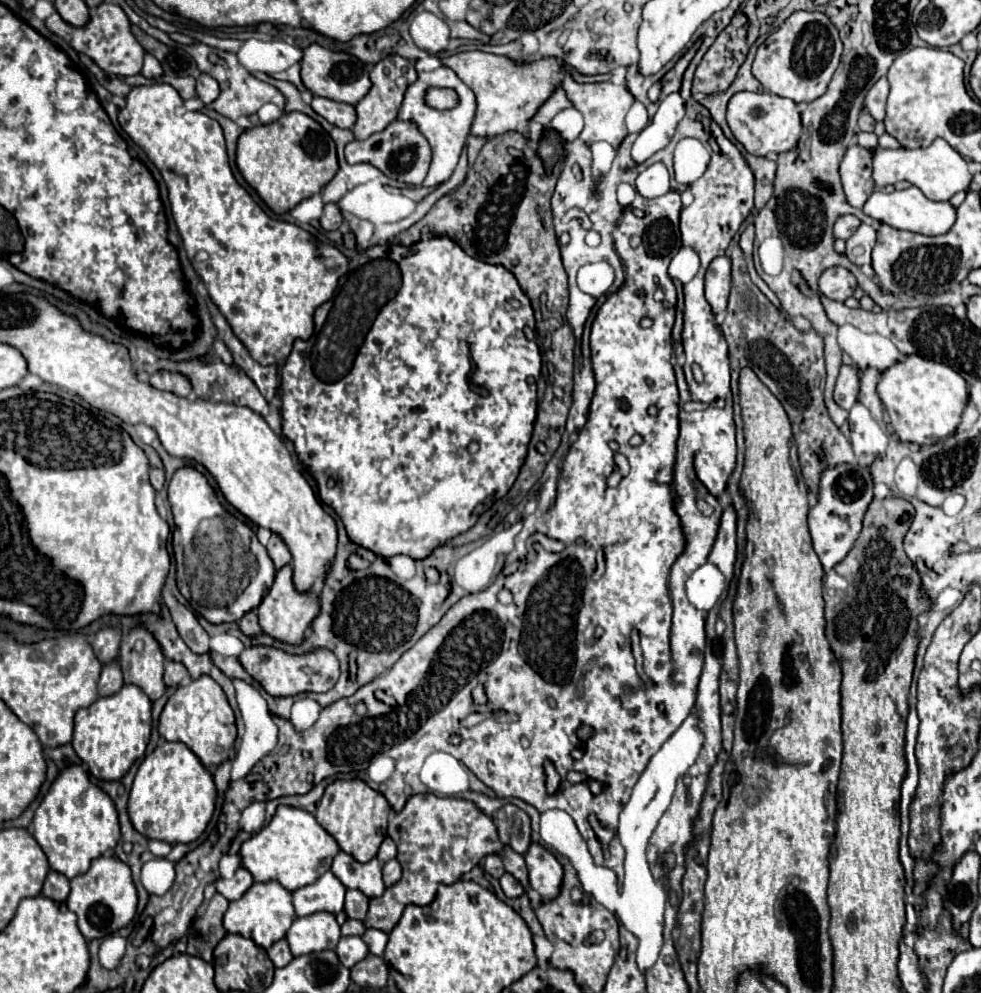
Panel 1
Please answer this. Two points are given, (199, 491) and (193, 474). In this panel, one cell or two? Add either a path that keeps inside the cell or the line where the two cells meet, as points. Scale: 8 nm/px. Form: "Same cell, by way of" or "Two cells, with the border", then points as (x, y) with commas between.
Same cell, by way of (196, 491)

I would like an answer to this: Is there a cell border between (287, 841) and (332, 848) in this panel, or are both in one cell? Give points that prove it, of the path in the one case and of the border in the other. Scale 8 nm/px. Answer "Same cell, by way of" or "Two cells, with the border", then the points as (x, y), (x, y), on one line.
Same cell, by way of (308, 855)

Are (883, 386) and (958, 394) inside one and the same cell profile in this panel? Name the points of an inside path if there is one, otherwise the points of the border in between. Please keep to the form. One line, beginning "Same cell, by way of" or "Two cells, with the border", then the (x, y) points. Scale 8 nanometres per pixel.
Same cell, by way of (928, 399)

